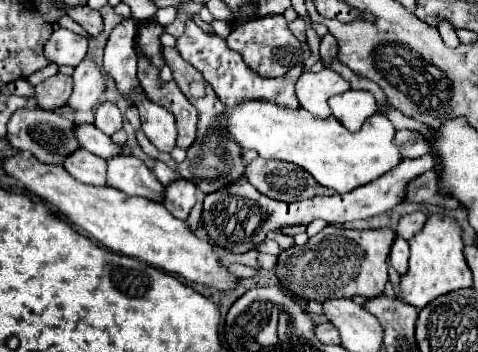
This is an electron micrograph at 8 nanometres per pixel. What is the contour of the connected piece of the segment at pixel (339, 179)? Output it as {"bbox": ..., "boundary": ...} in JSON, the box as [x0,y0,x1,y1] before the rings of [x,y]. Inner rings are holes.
{"bbox":[225,100,401,193],"boundary":[[[241,100],[235,106],[225,106],[225,118],[229,136],[243,150],[255,150],[267,160],[291,160],[305,168],[319,184],[333,188],[337,193],[346,193],[373,182],[401,160],[401,154],[393,144],[395,128],[379,112],[367,118],[359,132],[345,130],[335,116],[323,120],[303,108],[289,108],[269,100]]]}

